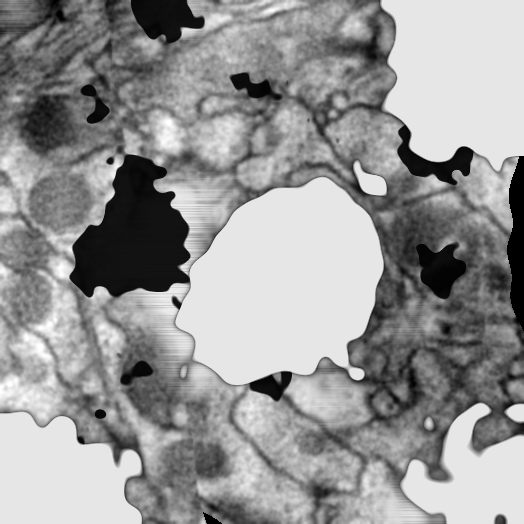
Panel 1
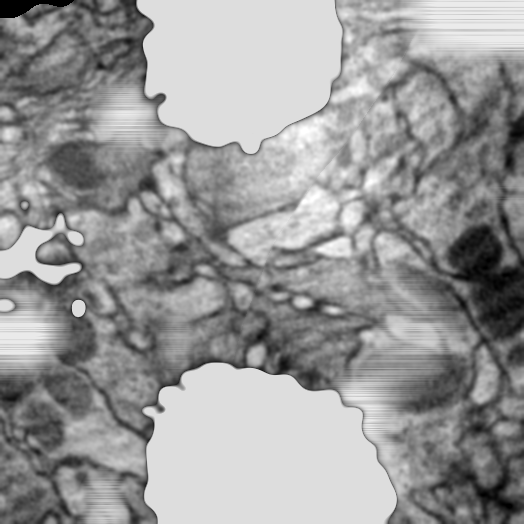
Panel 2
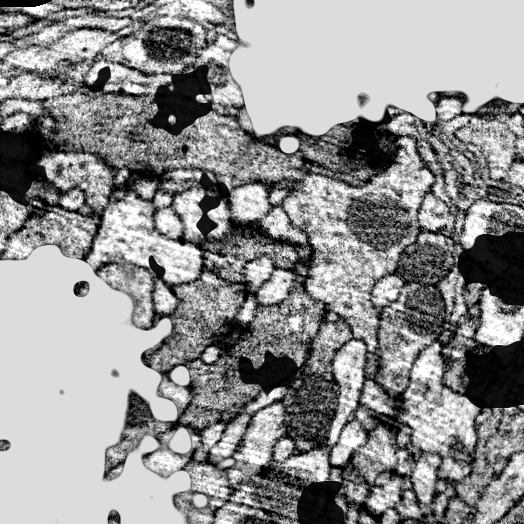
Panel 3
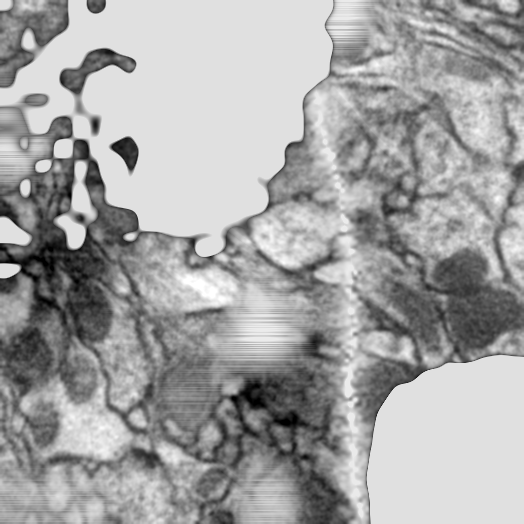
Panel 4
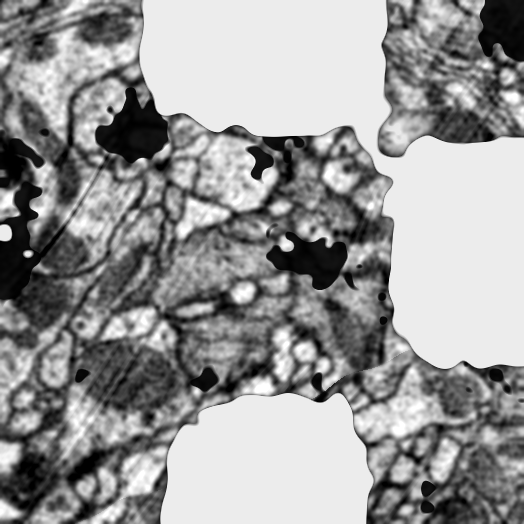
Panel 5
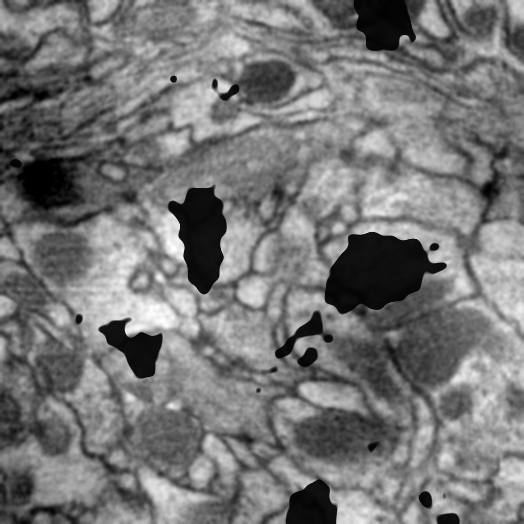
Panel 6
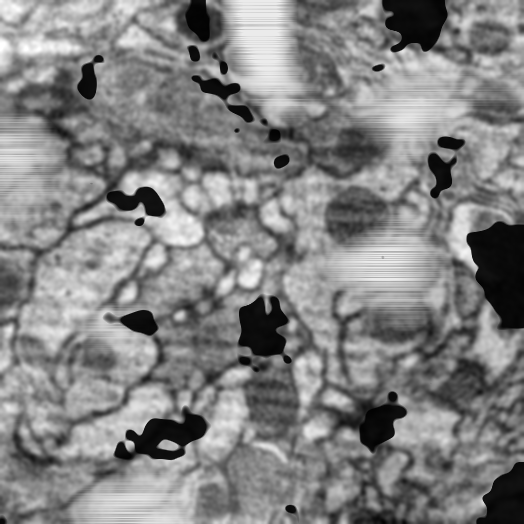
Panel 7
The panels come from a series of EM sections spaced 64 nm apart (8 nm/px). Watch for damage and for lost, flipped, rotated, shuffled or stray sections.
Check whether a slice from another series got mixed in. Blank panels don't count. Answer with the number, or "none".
none

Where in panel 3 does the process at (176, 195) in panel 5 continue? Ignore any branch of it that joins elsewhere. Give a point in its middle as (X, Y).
(164, 300)

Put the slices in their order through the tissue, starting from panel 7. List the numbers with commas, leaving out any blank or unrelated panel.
7, 3, 1, 6, 4, 2, 5

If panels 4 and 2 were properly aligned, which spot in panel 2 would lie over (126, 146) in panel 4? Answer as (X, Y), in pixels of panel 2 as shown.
(101, 167)

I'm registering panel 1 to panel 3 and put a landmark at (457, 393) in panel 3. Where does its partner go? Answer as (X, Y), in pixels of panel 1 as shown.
(4, 379)

